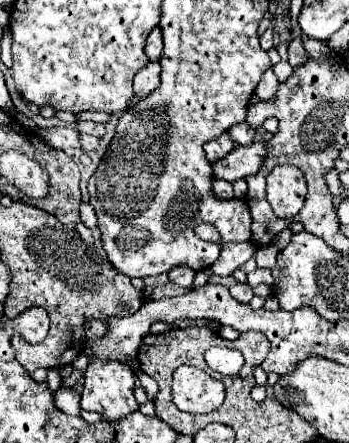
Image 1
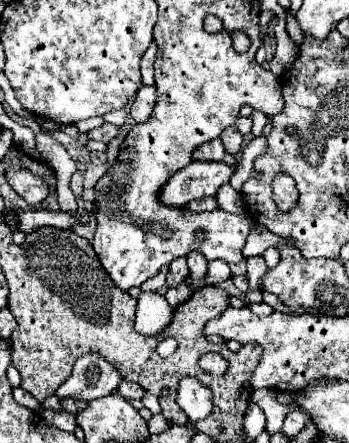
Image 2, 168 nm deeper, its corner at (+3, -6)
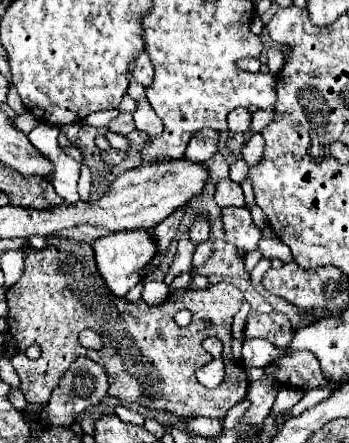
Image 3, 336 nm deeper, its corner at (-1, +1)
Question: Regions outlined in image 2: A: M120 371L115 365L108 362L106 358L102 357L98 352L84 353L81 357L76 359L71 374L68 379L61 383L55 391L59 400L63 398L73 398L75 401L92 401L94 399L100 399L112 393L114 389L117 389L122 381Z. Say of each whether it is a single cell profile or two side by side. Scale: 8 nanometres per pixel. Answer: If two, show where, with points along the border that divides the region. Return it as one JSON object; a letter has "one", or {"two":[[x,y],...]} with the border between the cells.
{"A":"one"}

